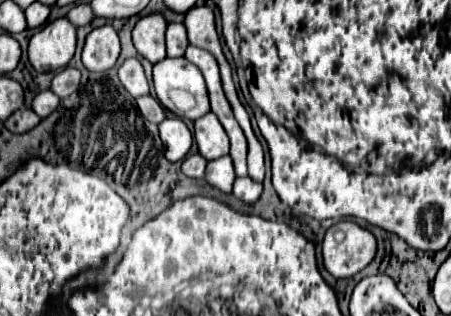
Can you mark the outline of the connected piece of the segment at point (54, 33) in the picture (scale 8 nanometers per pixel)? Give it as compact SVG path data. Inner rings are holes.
M60 17L44 25L28 43L28 59L38 73L58 71L68 65L76 49L76 27Z

